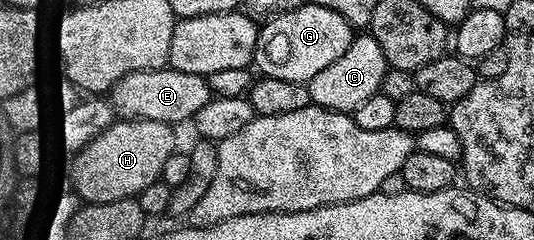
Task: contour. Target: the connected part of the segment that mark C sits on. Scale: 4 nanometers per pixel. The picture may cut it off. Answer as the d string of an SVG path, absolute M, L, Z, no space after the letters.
M359 33L352 38L349 49L333 61L326 69L321 69L317 77L308 81L309 97L312 104L330 111L353 113L357 105L369 101L369 97L380 94L383 89L383 78L388 70L385 53L381 53L381 45L370 33Z

